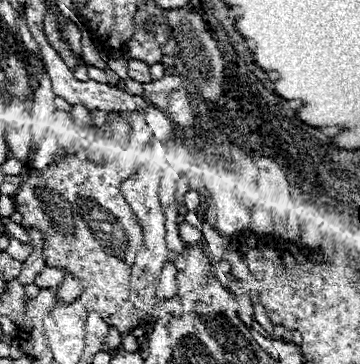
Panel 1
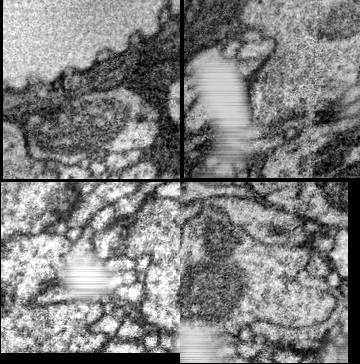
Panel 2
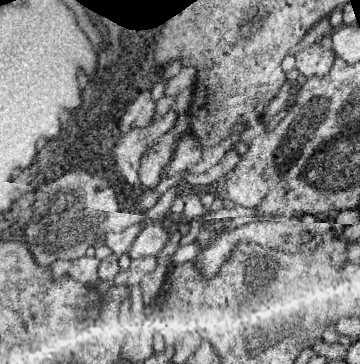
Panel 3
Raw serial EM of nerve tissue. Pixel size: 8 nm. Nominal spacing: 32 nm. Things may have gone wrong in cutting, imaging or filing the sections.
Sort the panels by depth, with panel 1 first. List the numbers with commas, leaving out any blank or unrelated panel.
1, 3, 2

